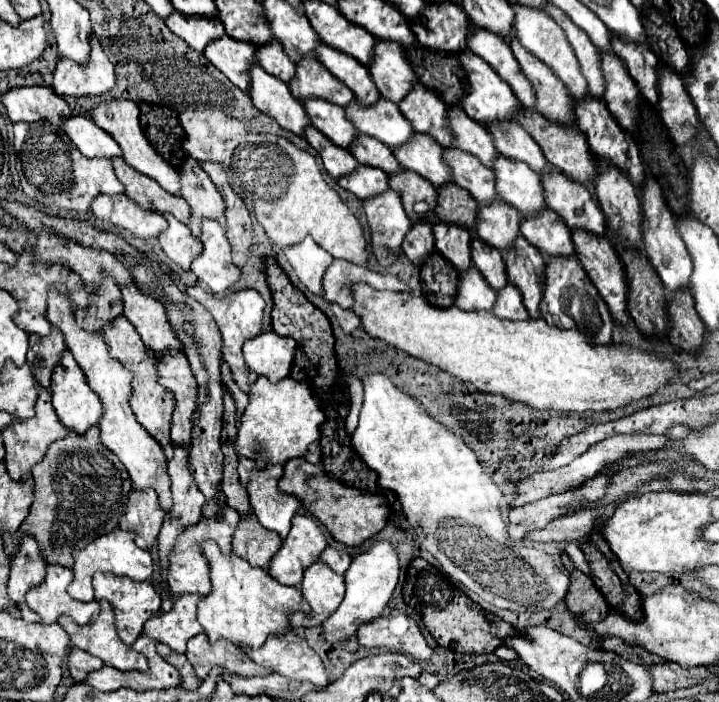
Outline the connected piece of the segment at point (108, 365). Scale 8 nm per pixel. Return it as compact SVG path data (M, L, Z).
M52 285L50 291L48 291L48 321L62 329L66 347L72 351L72 355L80 363L80 367L82 367L82 371L84 371L84 375L88 379L88 385L92 387L92 391L102 401L104 413L102 413L102 417L98 421L100 441L124 463L124 467L130 473L134 489L152 487L158 493L160 507L168 511L172 507L172 495L170 495L170 475L166 471L164 451L160 449L156 439L152 439L148 435L148 431L142 429L142 425L136 421L136 417L134 417L134 413L132 413L132 409L128 405L128 399L132 395L132 385L130 385L132 383L132 373L120 361L110 357L108 343L104 341L104 333L86 331L86 329L80 329L76 325L72 303L66 297L66 287L64 285Z

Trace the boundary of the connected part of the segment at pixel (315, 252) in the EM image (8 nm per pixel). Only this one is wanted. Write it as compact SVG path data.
M306 237L300 245L292 245L284 249L290 265L298 273L300 281L314 293L322 297L322 277L334 257L324 251L312 237Z

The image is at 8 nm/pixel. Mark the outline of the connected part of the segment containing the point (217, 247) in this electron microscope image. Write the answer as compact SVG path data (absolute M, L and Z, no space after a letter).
M204 219L200 241L204 249L192 261L192 271L212 293L222 293L240 277L240 269L230 257L230 243L224 235L224 227L214 219Z

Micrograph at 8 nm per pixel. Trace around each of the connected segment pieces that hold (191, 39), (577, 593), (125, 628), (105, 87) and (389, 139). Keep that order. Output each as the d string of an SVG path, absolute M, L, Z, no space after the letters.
M172 11L166 19L166 25L172 33L182 37L196 51L204 51L204 45L208 45L208 41L226 35L220 19L196 17L196 15L190 17L190 15L182 15L180 11Z
M562 553L562 563L570 573L570 587L564 599L568 609L572 613L582 613L584 623L592 623L606 617L608 603L604 601L604 595L596 589L596 585L592 585L592 579L586 573L578 571L566 553Z
M96 573L94 575L94 593L96 593L98 601L100 599L110 601L110 605L114 609L114 615L116 615L118 635L128 645L132 645L138 639L138 635L142 633L142 627L144 627L146 619L150 615L158 613L160 605L162 605L160 593L156 593L156 589L148 581L134 581L134 579L118 577L118 575L112 575L112 573Z
M96 35L90 37L90 57L84 65L60 57L54 69L52 89L58 95L100 95L114 89L114 69L108 57L104 55Z
M384 97L370 107L364 107L354 99L344 107L344 111L346 111L346 119L360 133L372 135L374 139L382 141L390 149L400 147L402 143L408 143L414 135L412 125L400 113L398 105Z

